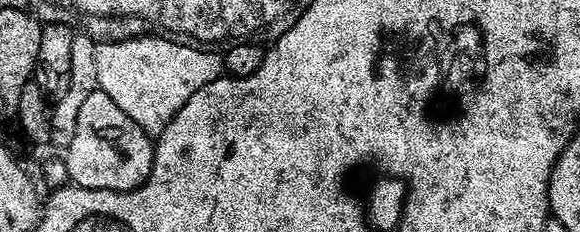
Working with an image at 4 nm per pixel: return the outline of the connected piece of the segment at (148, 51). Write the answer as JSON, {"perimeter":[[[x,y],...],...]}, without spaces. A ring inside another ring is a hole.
{"perimeter":[[[154,36],[98,43],[96,54],[98,89],[109,95],[129,120],[152,136],[158,136],[171,123],[193,92],[220,77],[225,70],[218,53],[194,50],[192,46]]]}

